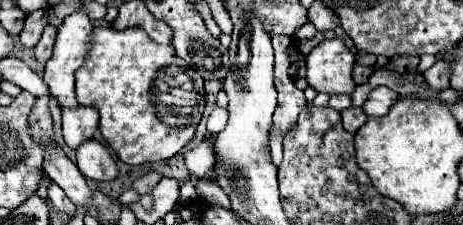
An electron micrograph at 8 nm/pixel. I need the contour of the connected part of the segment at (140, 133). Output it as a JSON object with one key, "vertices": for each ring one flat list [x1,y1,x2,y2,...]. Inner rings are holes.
{"vertices":[[95,27,91,55,87,55,85,63,75,71,75,93,81,105,93,105,99,109,101,115,99,131,103,133,111,149,117,153,117,157,129,165,161,161,179,153,183,145,193,137,205,107,205,91,201,75,191,67,187,67,185,61,175,55,173,45,155,43,143,29,115,31,115,29],[171,67,181,67,187,79,183,81,179,73,173,75]]}

